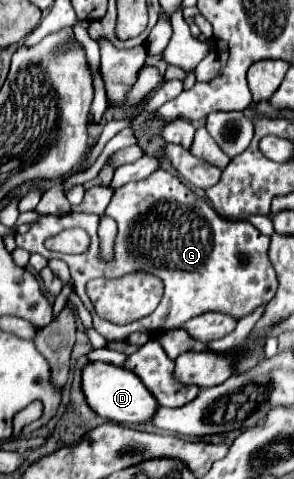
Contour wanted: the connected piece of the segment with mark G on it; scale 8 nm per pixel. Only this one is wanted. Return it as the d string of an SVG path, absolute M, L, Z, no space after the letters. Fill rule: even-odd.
M157 169L149 179L141 179L135 183L127 183L115 191L115 197L105 209L107 217L113 217L119 225L119 233L115 239L115 259L111 263L99 261L99 217L85 213L67 213L67 215L43 215L39 221L31 223L29 233L17 235L17 247L29 253L41 253L47 259L63 259L75 281L75 293L83 301L83 305L93 315L93 327L107 341L125 341L133 331L169 331L181 327L189 319L207 313L227 313L231 317L241 319L251 313L261 303L267 303L277 293L277 275L267 257L269 237L259 233L249 221L229 221L219 217L205 199L197 197L187 185L183 185L175 175ZM81 227L89 233L91 245L85 253L79 255L63 255L49 251L45 241L55 237L63 229ZM133 271L149 271L163 279L165 295L161 305L151 317L129 325L113 325L101 317L97 317L93 303L85 291L87 281L95 277L117 279Z

